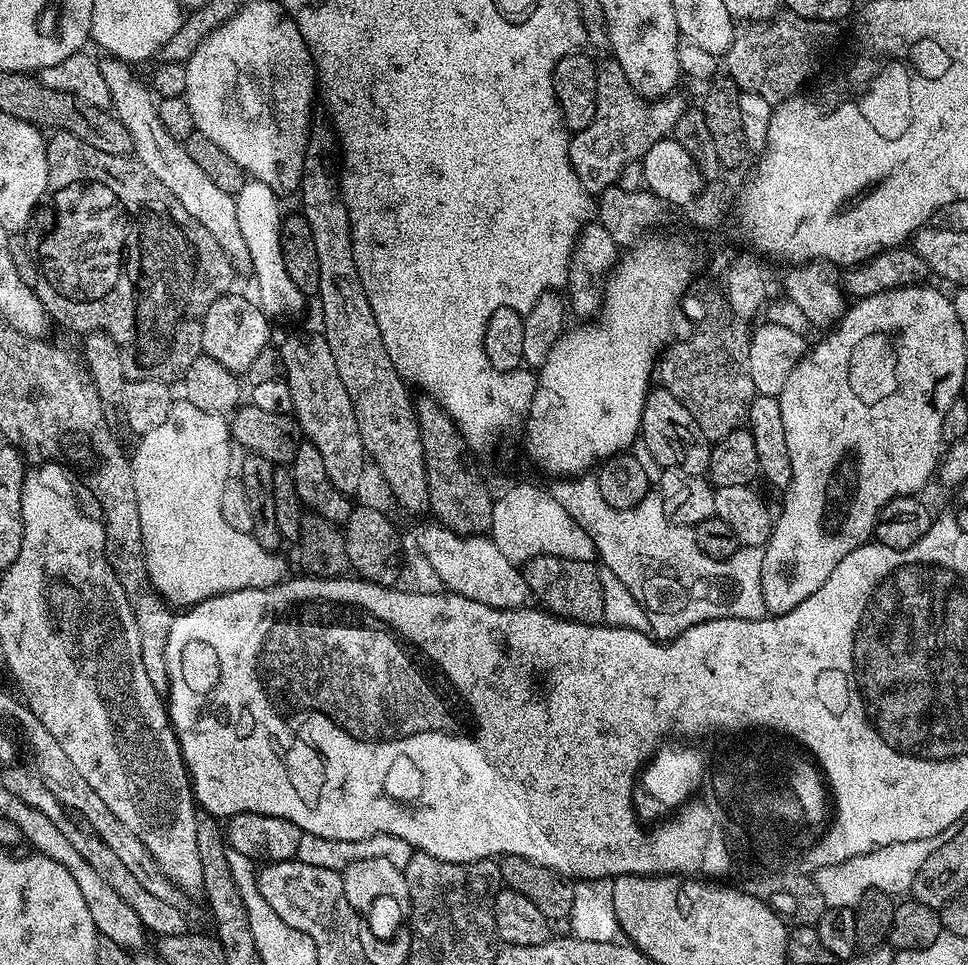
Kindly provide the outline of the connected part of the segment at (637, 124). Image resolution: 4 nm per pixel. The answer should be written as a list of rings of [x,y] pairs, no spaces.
[[[608,58],[605,64],[600,64],[596,77],[598,90],[594,122],[590,122],[586,130],[575,133],[568,142],[574,174],[578,174],[589,194],[599,194],[613,187],[627,168],[643,161],[646,150],[650,150],[654,142],[665,139],[675,129],[686,107],[686,101],[680,94],[659,98],[640,96],[634,86],[630,86],[622,66],[615,58]]]

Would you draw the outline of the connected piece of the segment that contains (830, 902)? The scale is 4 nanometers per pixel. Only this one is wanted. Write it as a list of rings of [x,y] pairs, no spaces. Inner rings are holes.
[[[931,839],[894,842],[890,846],[874,848],[871,852],[855,856],[852,860],[819,868],[814,874],[814,887],[829,908],[855,909],[870,892],[886,892],[893,898],[900,898],[911,893],[918,872],[922,870],[922,866],[926,866],[937,847],[937,841]]]

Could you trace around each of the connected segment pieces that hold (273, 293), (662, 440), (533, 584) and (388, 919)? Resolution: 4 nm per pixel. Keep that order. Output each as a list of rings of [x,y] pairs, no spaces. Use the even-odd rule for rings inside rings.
[[[254,179],[245,181],[242,190],[235,193],[235,213],[238,219],[239,233],[246,242],[248,259],[251,271],[254,270],[254,278],[258,288],[256,294],[257,303],[263,309],[266,316],[292,316],[300,313],[306,298],[291,281],[290,274],[285,269],[281,248],[281,222],[284,217],[280,210],[279,195],[266,186],[265,183]]]
[[[663,386],[653,387],[648,393],[642,410],[639,439],[642,444],[644,440],[645,450],[661,469],[677,468],[697,474],[708,471],[712,444],[706,434],[702,434],[702,426],[694,422],[694,414],[690,414],[690,410],[686,410],[686,406],[682,406],[682,402],[678,402],[678,398]]]
[[[536,556],[523,565],[522,571],[529,593],[535,599],[537,596],[547,611],[566,620],[577,620],[579,624],[593,625],[603,621],[600,568],[592,560]]]
[[[357,858],[343,869],[346,902],[362,917],[367,931],[374,933],[379,940],[390,940],[409,923],[412,910],[410,890],[399,863],[368,859]]]

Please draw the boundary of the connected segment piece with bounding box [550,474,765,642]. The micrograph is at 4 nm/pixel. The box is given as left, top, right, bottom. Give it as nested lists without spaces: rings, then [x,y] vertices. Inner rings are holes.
[[[595,475],[560,478],[553,484],[556,485],[550,488],[550,495],[558,502],[558,506],[562,506],[562,510],[566,510],[566,514],[570,514],[570,518],[574,518],[574,522],[578,522],[578,526],[582,526],[582,530],[586,530],[586,534],[590,534],[599,563],[609,568],[625,586],[630,586],[630,594],[634,594],[634,598],[638,598],[641,606],[648,611],[652,623],[651,635],[657,641],[673,640],[675,636],[690,630],[690,626],[718,618],[765,619],[760,613],[760,603],[764,599],[750,590],[750,576],[762,574],[762,566],[754,564],[754,548],[741,546],[731,560],[723,562],[702,554],[702,550],[698,550],[693,529],[668,521],[666,510],[662,510],[662,498],[656,490],[649,491],[636,508],[615,508],[606,502],[606,498],[602,498],[602,490]]]

